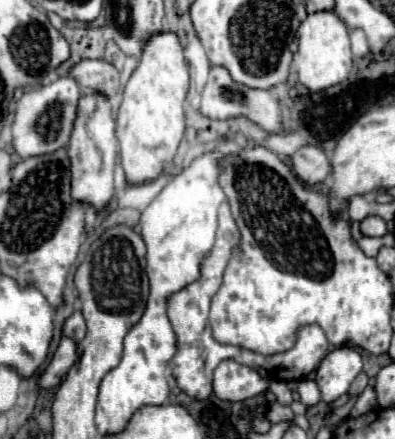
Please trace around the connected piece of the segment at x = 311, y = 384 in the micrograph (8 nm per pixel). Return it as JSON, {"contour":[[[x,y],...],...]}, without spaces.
{"contour":[[[306,378],[306,380],[300,380],[300,382],[290,382],[290,388],[300,392],[300,402],[308,408],[316,406],[320,402],[320,390],[318,390],[318,386],[312,378]]]}

